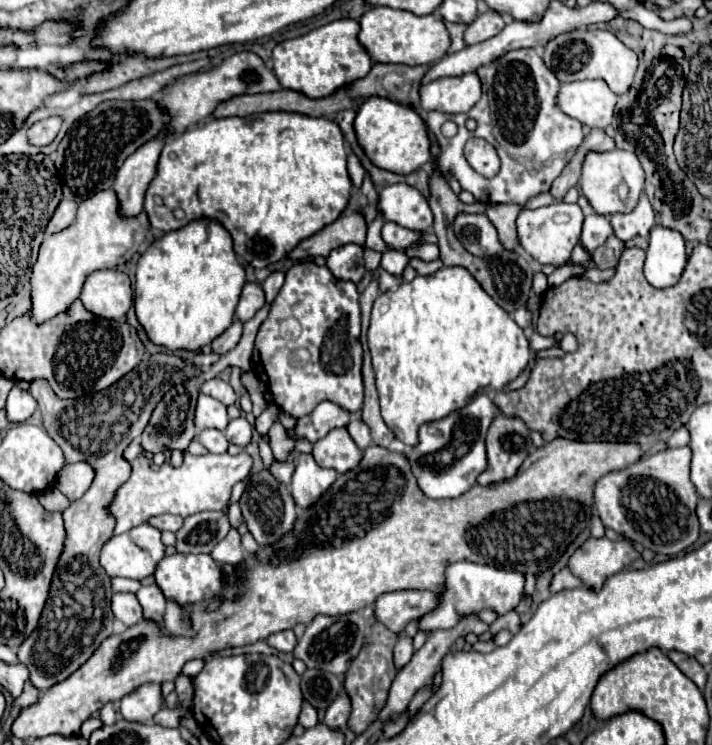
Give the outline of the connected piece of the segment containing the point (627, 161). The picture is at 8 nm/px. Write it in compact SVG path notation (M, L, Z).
M614 149L608 153L588 153L582 167L582 193L598 215L630 213L644 191L644 169L632 151Z

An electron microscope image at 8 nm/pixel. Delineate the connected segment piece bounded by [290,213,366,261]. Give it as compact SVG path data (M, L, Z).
M346 213L346 215L340 215L334 223L326 225L322 231L300 241L290 251L290 259L306 261L306 259L314 259L318 255L328 257L330 251L340 245L356 243L356 245L364 247L364 241L366 241L364 217L360 213Z

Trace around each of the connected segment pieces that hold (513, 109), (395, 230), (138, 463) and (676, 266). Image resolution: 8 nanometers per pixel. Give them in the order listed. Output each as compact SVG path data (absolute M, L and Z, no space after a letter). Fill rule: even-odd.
M534 49L510 51L508 55L502 55L490 65L480 67L476 73L482 81L482 89L486 89L488 94L484 92L480 101L468 113L460 113L452 117L446 113L430 111L424 115L428 129L438 137L442 149L438 165L442 171L452 171L460 187L464 191L470 191L482 203L512 201L524 206L531 198L548 192L553 181L560 175L560 171L574 157L578 145L584 139L582 125L576 119L568 119L568 115L564 115L558 109L556 93L560 83L552 73L546 71L544 61L536 55ZM468 117L472 117L478 123L474 131L468 131L464 127L464 121ZM446 121L454 121L458 125L458 133L450 139L444 137L440 131L440 127ZM464 131L468 131L466 135L468 139L482 137L494 145L501 161L498 177L484 179L480 173L472 171L472 167L468 165L462 153Z
M384 223L382 227L382 239L386 241L386 245L390 249L396 249L396 251L404 251L408 249L410 245L418 243L422 239L424 233L418 233L418 231L410 231L410 229L404 229L396 223Z
M242 451L240 455L184 455L184 463L174 469L170 463L164 463L152 469L152 463L140 455L132 463L132 477L120 487L116 499L110 507L112 515L116 517L116 533L126 533L138 525L142 525L148 517L160 513L174 513L174 515L194 515L200 511L220 511L232 493L232 487L240 481L246 481L252 473L252 455Z
M656 225L650 231L650 245L646 251L644 275L656 289L674 287L686 267L684 237L678 231Z

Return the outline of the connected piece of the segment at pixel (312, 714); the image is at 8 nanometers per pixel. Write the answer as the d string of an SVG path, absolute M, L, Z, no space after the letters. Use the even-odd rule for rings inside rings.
M304 703L302 705L302 713L300 713L300 721L298 721L304 729L312 729L316 723L318 723L318 717L316 717L316 709L310 705L310 703Z

